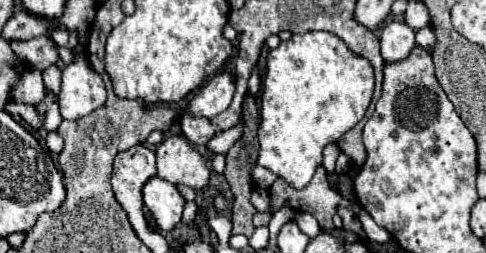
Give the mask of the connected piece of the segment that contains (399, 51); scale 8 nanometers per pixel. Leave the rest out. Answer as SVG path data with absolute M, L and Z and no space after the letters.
M387 20L381 30L381 56L385 62L397 62L415 48L415 32L403 20Z

